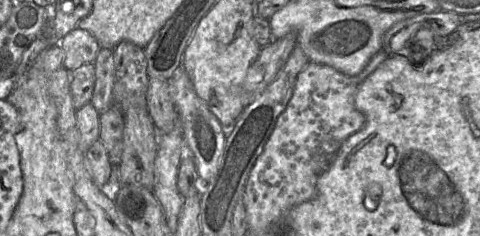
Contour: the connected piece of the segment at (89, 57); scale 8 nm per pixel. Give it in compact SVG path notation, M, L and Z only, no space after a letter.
M75 28L61 41L64 52L63 69L72 73L80 67L93 64L101 48L96 38L88 31Z

